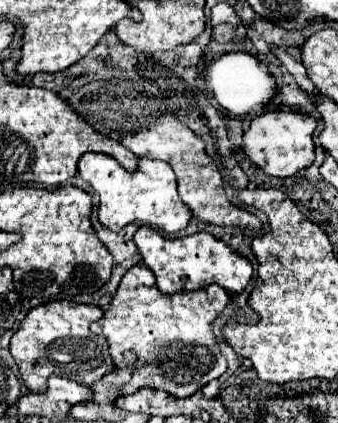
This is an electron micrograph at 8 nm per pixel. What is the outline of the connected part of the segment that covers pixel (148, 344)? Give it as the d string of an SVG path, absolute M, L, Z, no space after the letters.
M137 264L122 277L110 307L104 311L104 317L90 327L90 331L106 335L110 349L130 349L138 355L134 377L128 385L124 385L122 393L156 387L178 397L188 397L212 379L224 375L228 369L228 361L224 353L220 353L212 331L214 319L226 307L234 305L220 285L164 295L158 291L153 272L145 265Z

